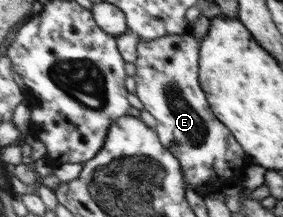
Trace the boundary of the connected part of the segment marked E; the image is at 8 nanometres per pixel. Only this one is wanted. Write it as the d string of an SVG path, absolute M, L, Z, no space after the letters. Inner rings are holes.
M192 34L169 35L160 37L157 40L140 39L137 43L137 59L134 65L136 66L136 75L133 77L136 83L136 95L138 99L142 101L146 111L149 111L156 118L156 129L160 143L181 162L181 168L184 170L186 176L187 188L190 185L199 195L204 197L206 193L211 193L211 196L215 196L219 195L224 188L234 187L238 182L243 182L242 173L252 161L250 161L248 155L242 151L242 147L238 147L238 143L236 143L236 139L232 137L230 129L228 129L224 123L220 123L220 121L214 117L214 113L210 111L212 107L208 107L209 100L206 99L206 93L201 83L198 83L198 41L192 39Z

